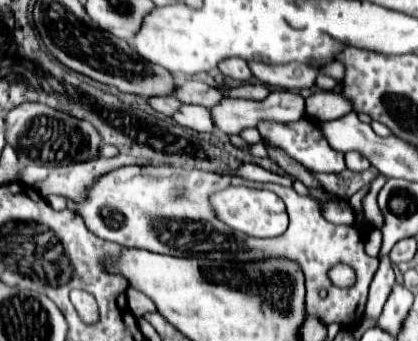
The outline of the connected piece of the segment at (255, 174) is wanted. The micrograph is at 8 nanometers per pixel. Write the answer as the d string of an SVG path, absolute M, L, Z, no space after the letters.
M253 163L241 165L241 169L235 175L245 177L245 179L251 179L251 181L261 181L261 183L277 183L277 185L283 185L283 187L291 187L293 185L293 179L289 175L281 177L281 175L271 173L271 171L259 167L259 165L253 165Z

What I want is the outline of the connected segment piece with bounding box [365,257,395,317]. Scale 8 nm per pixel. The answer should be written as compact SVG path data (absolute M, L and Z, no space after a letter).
M383 257L381 265L375 273L375 279L371 283L371 289L369 289L369 301L367 301L365 315L379 317L379 313L389 297L389 291L393 289L393 283L395 283L395 273L391 267L391 261L389 261L389 257Z

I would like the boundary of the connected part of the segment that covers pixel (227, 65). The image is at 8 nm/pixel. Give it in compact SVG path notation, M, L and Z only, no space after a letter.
M225 59L225 63L219 63L217 69L219 69L225 77L231 77L231 79L241 81L241 83L253 79L253 75L251 75L245 59Z

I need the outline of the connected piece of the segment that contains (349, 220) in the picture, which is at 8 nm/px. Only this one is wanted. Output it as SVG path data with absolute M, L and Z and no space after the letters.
M317 200L322 209L324 218L336 225L351 225L355 221L353 210L349 204L343 200Z

